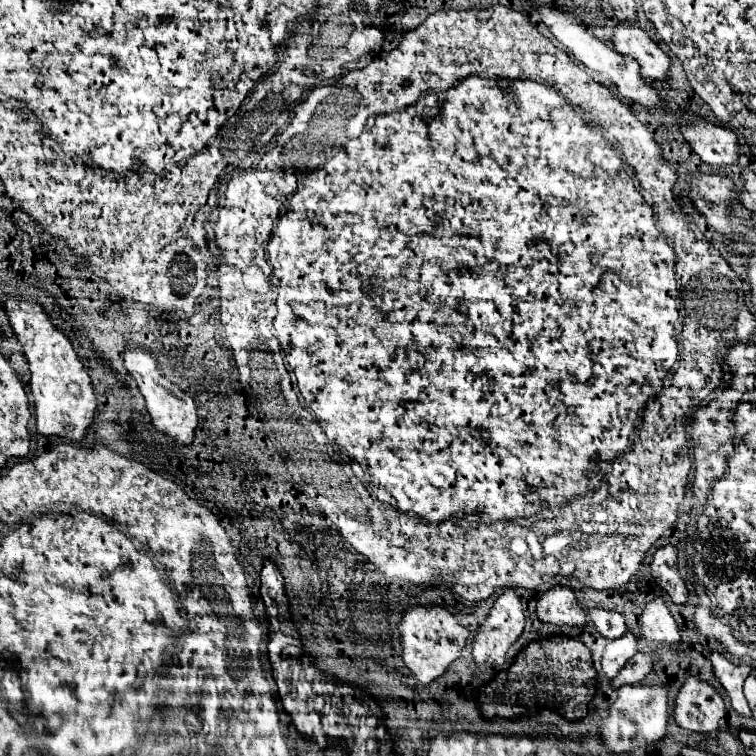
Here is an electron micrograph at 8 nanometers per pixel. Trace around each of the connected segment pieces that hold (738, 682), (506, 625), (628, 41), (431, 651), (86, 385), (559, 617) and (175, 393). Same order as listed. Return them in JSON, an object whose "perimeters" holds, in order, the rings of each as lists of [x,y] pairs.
{"perimeters":[[[[712,653],[710,661],[712,661],[712,671],[714,671],[716,679],[720,681],[726,695],[730,697],[732,709],[738,715],[750,717],[750,707],[742,693],[742,685],[744,685],[744,679],[752,673],[752,669],[748,665],[734,665],[728,659],[724,659],[720,653]]],[[[514,589],[504,591],[486,617],[480,623],[472,643],[472,655],[478,665],[504,665],[506,651],[524,631],[526,617],[522,613],[520,597]]],[[[618,23],[612,31],[612,45],[614,51],[622,55],[630,55],[638,61],[642,67],[642,75],[646,79],[659,78],[665,75],[670,69],[671,61],[650,37],[640,37],[648,35],[646,31],[640,29],[638,23]]],[[[410,607],[404,613],[398,629],[404,637],[402,659],[406,667],[414,673],[414,677],[424,685],[440,677],[448,669],[448,665],[460,657],[464,645],[468,643],[468,629],[462,627],[446,607]]],[[[10,297],[4,307],[14,335],[22,343],[24,355],[30,363],[30,389],[34,395],[38,433],[48,439],[62,437],[68,441],[84,441],[88,435],[88,425],[94,423],[98,403],[90,385],[90,377],[76,357],[68,337],[50,323],[42,307],[32,299]]],[[[554,587],[538,599],[538,619],[552,625],[572,625],[582,627],[586,623],[586,613],[578,607],[576,595],[568,587]]],[[[126,345],[126,369],[128,373],[136,379],[138,389],[146,401],[146,409],[154,421],[154,429],[166,437],[170,437],[178,445],[190,445],[194,441],[194,431],[198,427],[198,415],[196,415],[196,405],[190,395],[180,391],[176,385],[172,385],[158,369],[158,363],[154,357],[146,351],[140,349],[138,345]]]]}

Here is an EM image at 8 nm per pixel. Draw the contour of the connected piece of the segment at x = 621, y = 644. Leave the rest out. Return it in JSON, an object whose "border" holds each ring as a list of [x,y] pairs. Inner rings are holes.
{"border":[[[626,633],[622,639],[614,639],[606,645],[602,653],[602,671],[608,679],[616,677],[618,671],[628,663],[628,659],[636,653],[636,635]]]}

